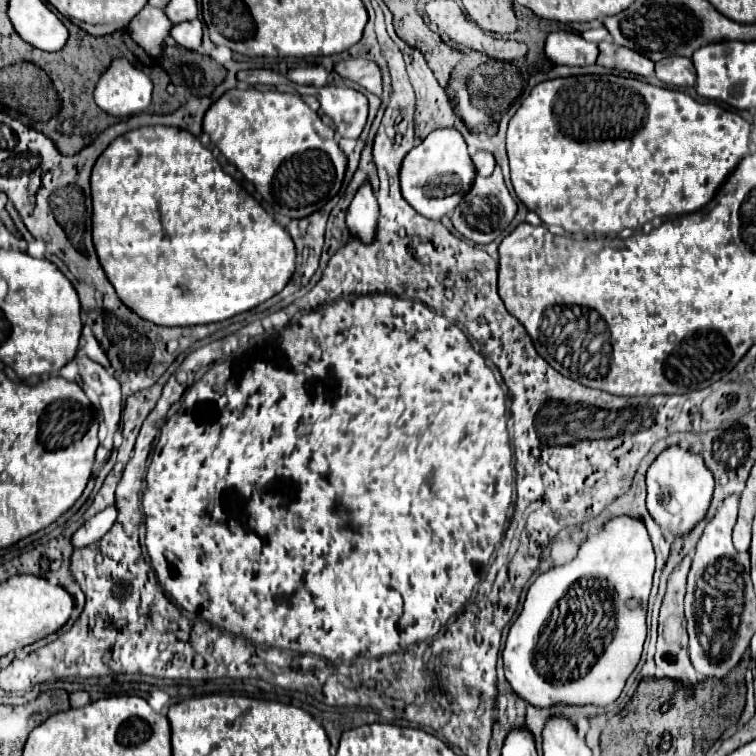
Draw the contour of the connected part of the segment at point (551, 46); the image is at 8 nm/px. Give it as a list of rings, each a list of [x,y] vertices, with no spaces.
[[[557,31],[547,37],[545,53],[555,65],[595,65],[599,49],[595,43],[585,41],[579,33]]]

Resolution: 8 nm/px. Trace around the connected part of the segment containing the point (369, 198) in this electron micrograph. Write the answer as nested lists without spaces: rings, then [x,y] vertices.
[[[363,185],[357,191],[355,199],[351,201],[351,205],[347,209],[345,223],[347,223],[351,237],[355,237],[363,243],[375,241],[377,223],[379,223],[379,205],[377,205],[377,199],[369,185]]]

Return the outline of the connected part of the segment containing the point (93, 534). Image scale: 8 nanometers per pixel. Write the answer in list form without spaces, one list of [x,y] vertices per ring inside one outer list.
[[[109,505],[107,509],[103,509],[103,513],[97,513],[89,521],[85,521],[85,525],[75,531],[73,545],[75,547],[85,547],[85,545],[91,545],[91,543],[99,541],[113,527],[113,523],[117,519],[117,513],[119,513],[117,507]]]

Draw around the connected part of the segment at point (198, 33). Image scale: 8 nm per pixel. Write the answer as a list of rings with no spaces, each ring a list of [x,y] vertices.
[[[195,19],[195,21],[185,21],[179,25],[173,25],[171,29],[171,37],[189,49],[199,49],[201,47],[201,39],[203,39],[203,25]]]

